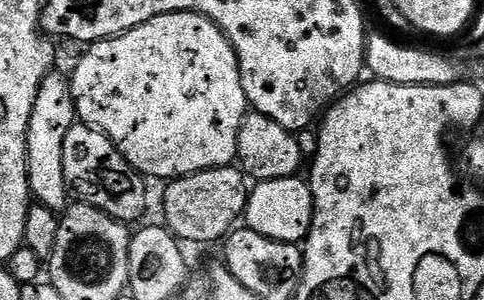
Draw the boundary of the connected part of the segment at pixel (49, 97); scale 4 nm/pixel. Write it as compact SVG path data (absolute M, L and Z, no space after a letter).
M54 70L43 78L39 86L39 94L35 98L35 106L31 110L29 129L27 130L27 162L29 163L29 194L36 203L47 206L52 212L62 213L71 203L69 183L63 174L63 142L72 130L77 120L77 107L73 101L73 86L68 79L65 80Z

